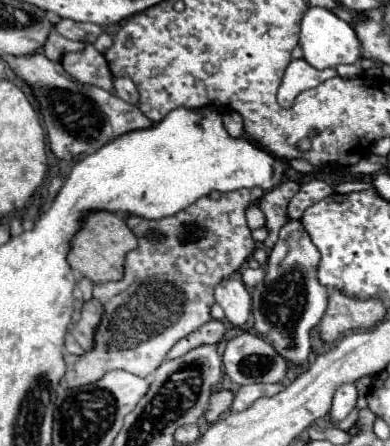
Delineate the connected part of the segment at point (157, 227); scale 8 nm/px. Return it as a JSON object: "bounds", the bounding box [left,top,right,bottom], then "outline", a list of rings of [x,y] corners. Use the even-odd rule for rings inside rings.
{"bounds":[61,188,263,388],"outline":[[[241,188],[235,192],[221,194],[219,200],[211,200],[209,196],[199,198],[191,208],[177,212],[175,216],[163,220],[143,220],[137,216],[127,218],[127,226],[135,232],[139,240],[139,248],[127,254],[125,260],[125,278],[119,282],[97,284],[93,290],[93,298],[97,298],[105,306],[103,322],[95,334],[95,348],[83,356],[65,354],[67,374],[61,380],[63,388],[77,388],[85,384],[93,384],[95,380],[103,378],[109,370],[127,370],[137,376],[153,374],[159,364],[165,360],[171,346],[203,326],[211,320],[209,310],[215,302],[213,290],[215,286],[237,272],[241,264],[253,254],[255,240],[251,238],[251,230],[245,222],[245,210],[259,202],[263,196],[261,188]],[[153,232],[155,236],[163,236],[163,240],[149,238],[147,234]]]}

